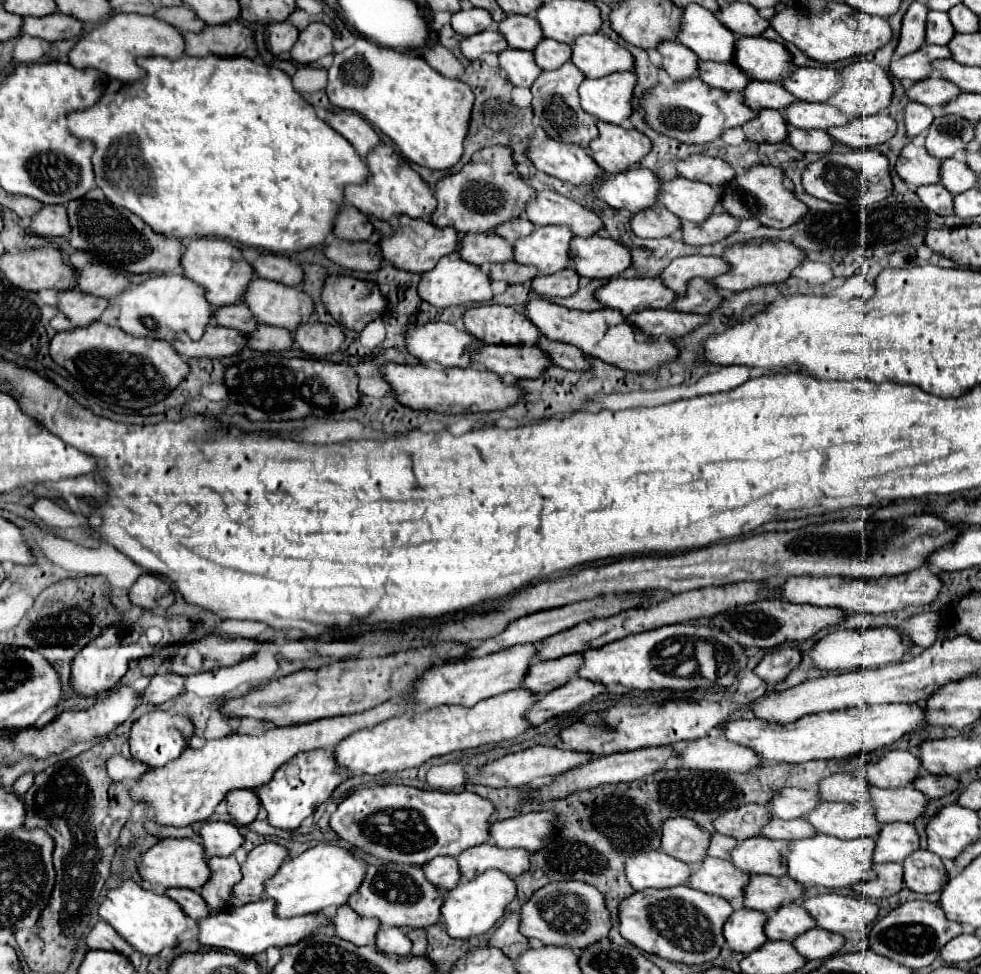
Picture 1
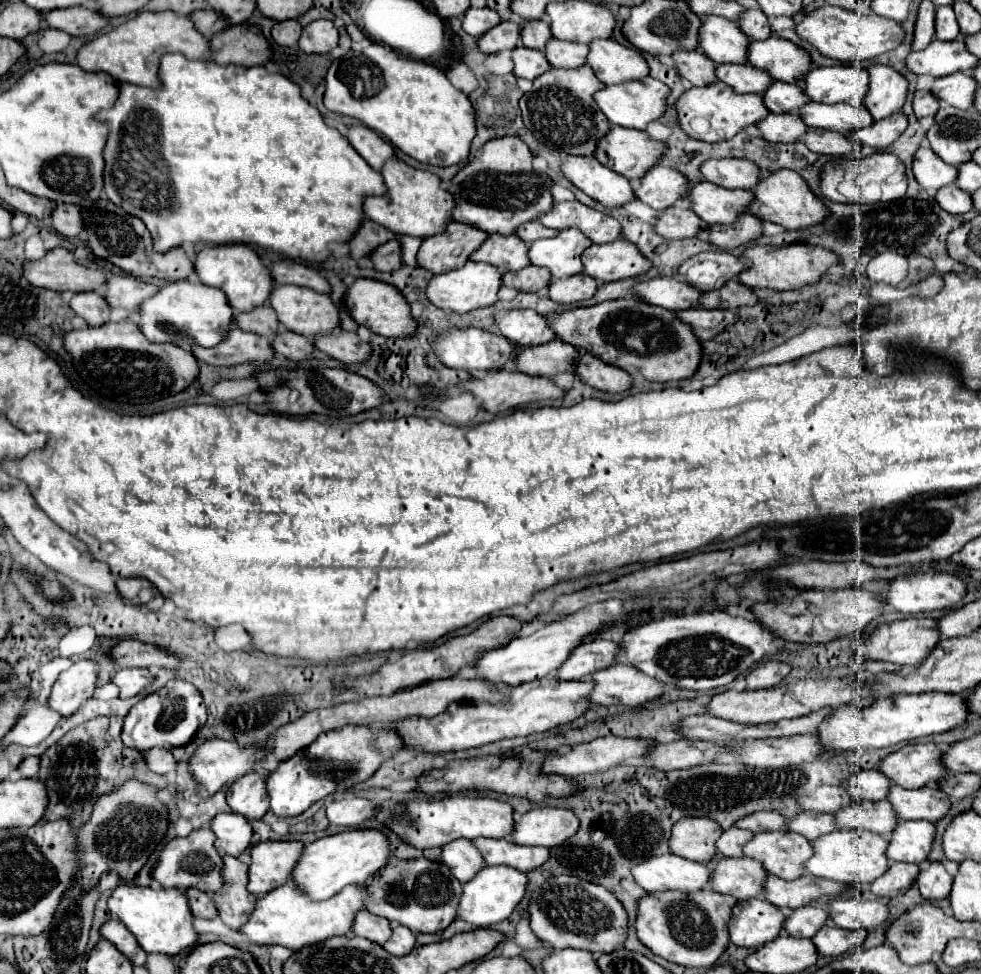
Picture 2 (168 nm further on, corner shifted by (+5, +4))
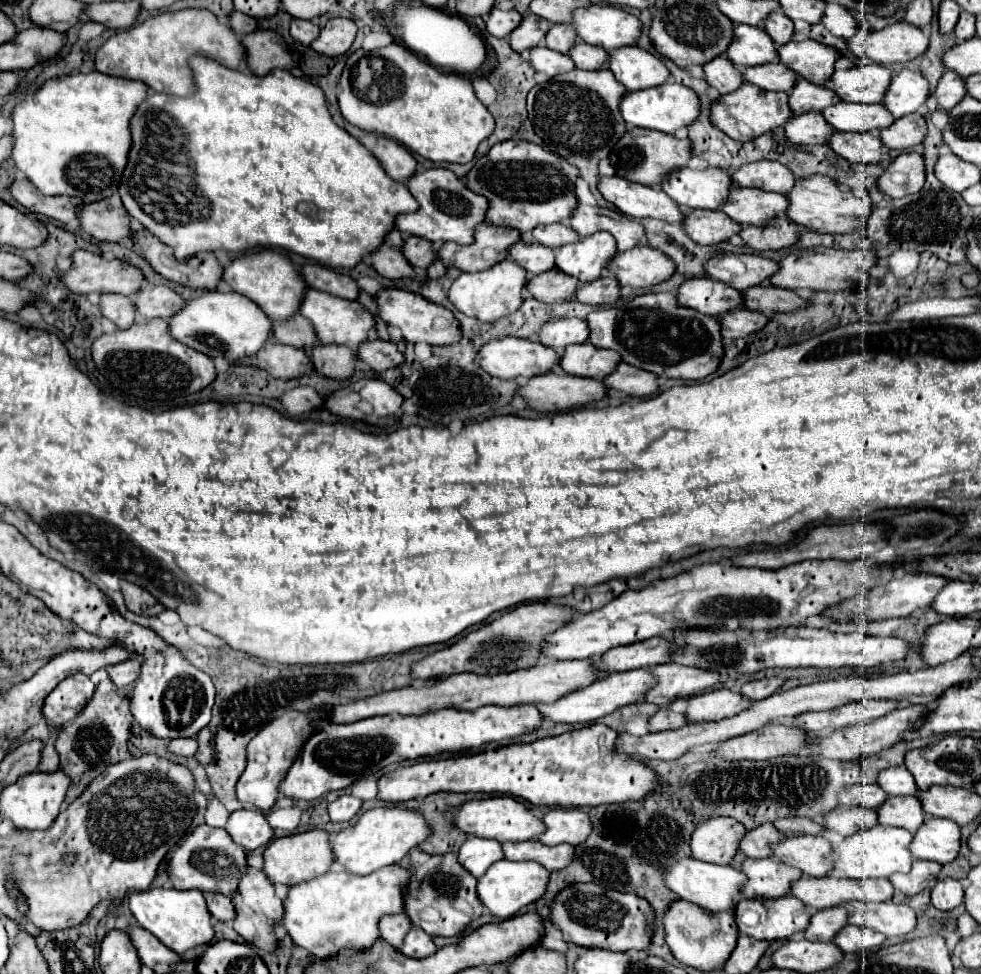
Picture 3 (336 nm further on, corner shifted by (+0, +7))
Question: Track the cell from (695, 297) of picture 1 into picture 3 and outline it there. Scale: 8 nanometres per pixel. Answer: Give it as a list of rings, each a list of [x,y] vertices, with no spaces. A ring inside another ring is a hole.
[[[757,285],[757,287],[745,289],[741,291],[741,297],[743,297],[745,309],[761,311],[763,315],[785,313],[785,311],[795,311],[797,307],[805,307],[805,299],[797,297],[789,289],[781,289],[773,285]]]

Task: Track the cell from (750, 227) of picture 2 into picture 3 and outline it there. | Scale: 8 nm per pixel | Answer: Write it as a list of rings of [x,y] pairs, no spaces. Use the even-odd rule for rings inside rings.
[[[779,215],[771,219],[765,227],[741,227],[739,237],[747,247],[765,251],[765,249],[783,249],[797,241],[795,233],[797,225],[787,219],[787,215]]]

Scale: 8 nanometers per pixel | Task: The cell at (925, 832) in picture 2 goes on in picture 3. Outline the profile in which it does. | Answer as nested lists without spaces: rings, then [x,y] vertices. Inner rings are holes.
[[[927,817],[925,823],[913,833],[909,851],[915,859],[929,859],[935,863],[949,863],[959,851],[959,825],[951,819]]]

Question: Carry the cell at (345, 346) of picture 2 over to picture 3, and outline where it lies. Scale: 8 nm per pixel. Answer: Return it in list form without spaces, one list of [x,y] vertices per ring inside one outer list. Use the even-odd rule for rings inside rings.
[[[371,339],[357,347],[357,359],[361,359],[365,365],[369,365],[373,371],[387,371],[391,367],[401,365],[403,353],[395,343]]]

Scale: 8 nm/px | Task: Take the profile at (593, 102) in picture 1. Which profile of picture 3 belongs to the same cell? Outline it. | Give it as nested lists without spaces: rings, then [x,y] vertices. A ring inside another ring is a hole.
[[[667,81],[661,87],[627,91],[625,97],[621,97],[619,101],[619,109],[629,127],[645,127],[645,129],[657,129],[663,133],[673,133],[679,127],[687,127],[699,115],[699,99],[689,87]]]

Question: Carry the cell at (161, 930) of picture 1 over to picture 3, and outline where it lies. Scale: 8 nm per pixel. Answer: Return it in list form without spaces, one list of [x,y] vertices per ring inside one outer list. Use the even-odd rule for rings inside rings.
[[[149,889],[149,891],[133,891],[129,893],[129,909],[135,915],[137,923],[151,931],[165,947],[175,953],[183,953],[187,949],[207,945],[213,939],[211,915],[207,911],[205,899],[201,891],[177,891],[177,889]]]

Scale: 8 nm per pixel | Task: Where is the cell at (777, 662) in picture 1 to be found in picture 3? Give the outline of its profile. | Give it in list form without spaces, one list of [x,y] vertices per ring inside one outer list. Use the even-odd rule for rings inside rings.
[[[773,675],[773,677],[763,677],[763,679],[755,679],[755,681],[749,681],[741,687],[741,693],[753,701],[761,701],[769,695],[773,695],[779,687],[783,685],[783,679]]]

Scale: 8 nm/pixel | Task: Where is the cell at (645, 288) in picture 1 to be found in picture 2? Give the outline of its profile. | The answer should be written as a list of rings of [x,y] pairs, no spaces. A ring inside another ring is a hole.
[[[652,278],[652,280],[640,282],[636,288],[638,298],[674,312],[700,308],[698,300],[702,294],[704,294],[702,290],[698,290],[696,286],[690,286],[680,278]]]

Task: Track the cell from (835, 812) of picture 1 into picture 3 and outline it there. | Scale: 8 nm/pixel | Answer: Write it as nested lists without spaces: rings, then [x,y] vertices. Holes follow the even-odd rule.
[[[887,797],[881,807],[875,809],[881,825],[903,827],[907,831],[917,831],[923,823],[923,809],[917,797]]]

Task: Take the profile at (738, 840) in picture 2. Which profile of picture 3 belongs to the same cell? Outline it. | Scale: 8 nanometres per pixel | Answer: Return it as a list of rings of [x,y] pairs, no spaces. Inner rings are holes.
[[[765,823],[745,833],[745,837],[739,843],[739,851],[743,851],[747,857],[753,857],[753,859],[771,857],[769,845],[777,843],[779,839],[783,839],[779,831],[771,823]]]

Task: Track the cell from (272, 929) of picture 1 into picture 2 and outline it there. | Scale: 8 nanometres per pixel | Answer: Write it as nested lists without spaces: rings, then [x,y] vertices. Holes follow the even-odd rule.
[[[284,884],[258,898],[254,914],[250,916],[248,924],[240,928],[240,932],[246,934],[254,944],[280,944],[298,952],[300,948],[324,942],[332,936],[350,936],[356,912],[366,908],[366,900],[366,886],[346,886],[328,900],[312,900],[298,886]]]

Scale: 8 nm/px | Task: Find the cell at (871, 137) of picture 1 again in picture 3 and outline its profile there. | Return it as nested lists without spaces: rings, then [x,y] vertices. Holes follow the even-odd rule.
[[[909,113],[901,119],[895,119],[893,125],[879,129],[879,137],[883,139],[883,145],[889,149],[909,149],[923,141],[925,137],[925,119],[919,113]]]

